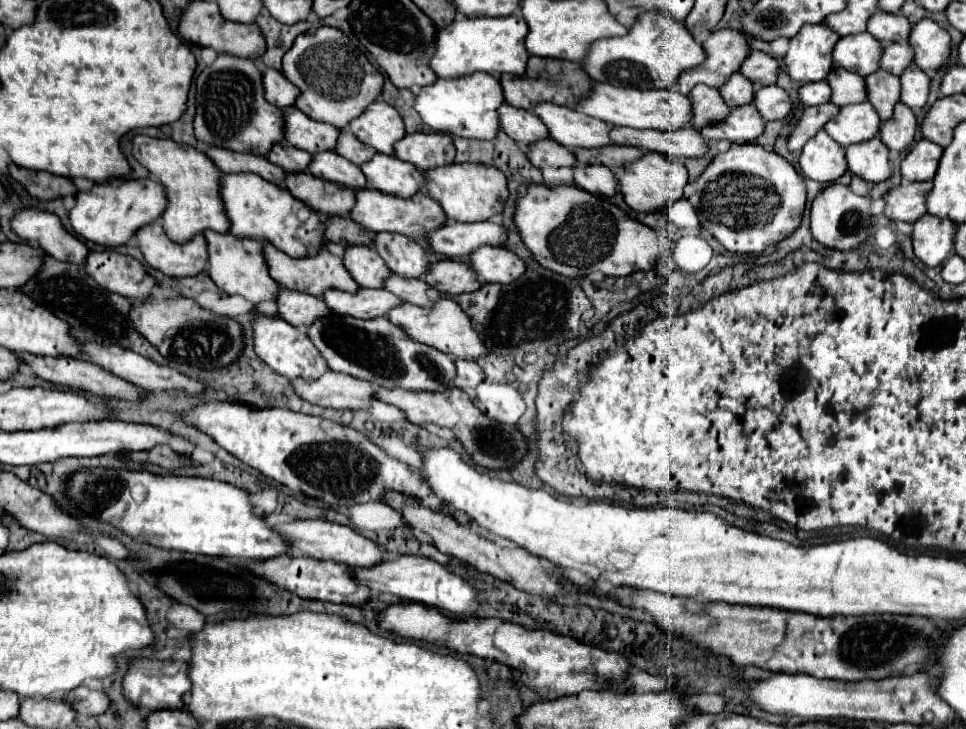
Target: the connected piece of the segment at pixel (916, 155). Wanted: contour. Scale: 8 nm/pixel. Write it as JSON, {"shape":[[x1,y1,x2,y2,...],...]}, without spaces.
{"shape":[[921,139,901,163,903,179,931,181,931,177,935,177,935,169,939,167,941,155,943,155,941,145,935,145,933,141,927,141,927,139]]}

